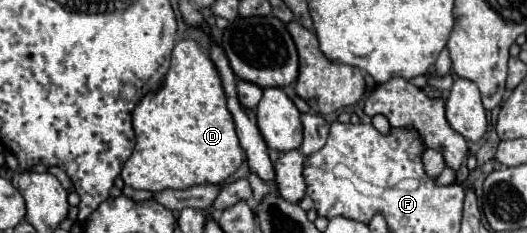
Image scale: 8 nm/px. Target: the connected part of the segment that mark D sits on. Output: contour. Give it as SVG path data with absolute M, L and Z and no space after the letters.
M183 39L175 45L163 85L155 93L145 95L133 109L133 129L135 149L121 171L125 185L133 189L155 193L203 183L223 183L245 159L217 67L209 51L201 49L193 39Z

